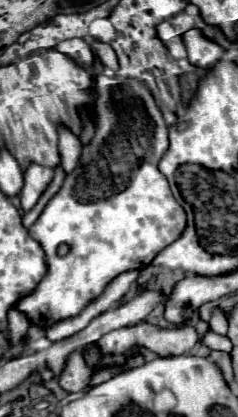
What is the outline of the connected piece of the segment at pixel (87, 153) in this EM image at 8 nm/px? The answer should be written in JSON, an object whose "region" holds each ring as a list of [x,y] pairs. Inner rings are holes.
{"region":[[[98,74],[94,78],[92,94],[96,134],[82,148],[80,162],[70,174],[66,174],[64,186],[58,194],[54,194],[54,198],[46,204],[46,210],[38,216],[38,222],[34,222],[28,230],[30,236],[44,248],[46,274],[30,294],[16,302],[16,308],[24,312],[32,324],[42,328],[50,328],[54,322],[80,314],[118,274],[146,268],[154,256],[178,240],[186,228],[186,214],[174,200],[166,176],[156,166],[168,150],[168,126],[164,124],[162,112],[158,110],[146,84],[132,78],[108,78]],[[60,244],[70,246],[66,256],[56,254]]]}

